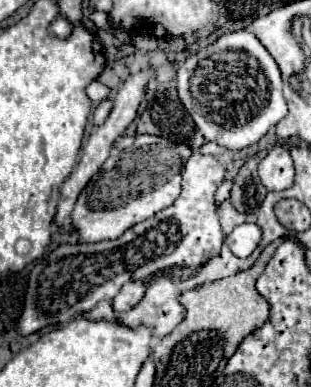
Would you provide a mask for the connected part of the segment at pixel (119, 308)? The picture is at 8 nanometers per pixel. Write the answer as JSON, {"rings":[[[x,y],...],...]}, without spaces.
{"rings":[[[130,281],[126,283],[120,293],[112,299],[112,307],[116,313],[124,313],[124,311],[130,311],[136,303],[140,303],[140,299],[144,297],[144,283],[142,281]]]}

